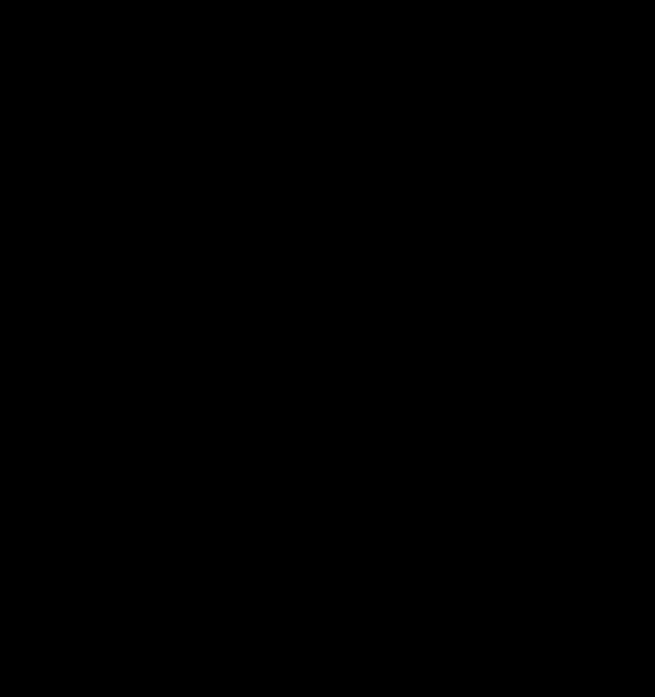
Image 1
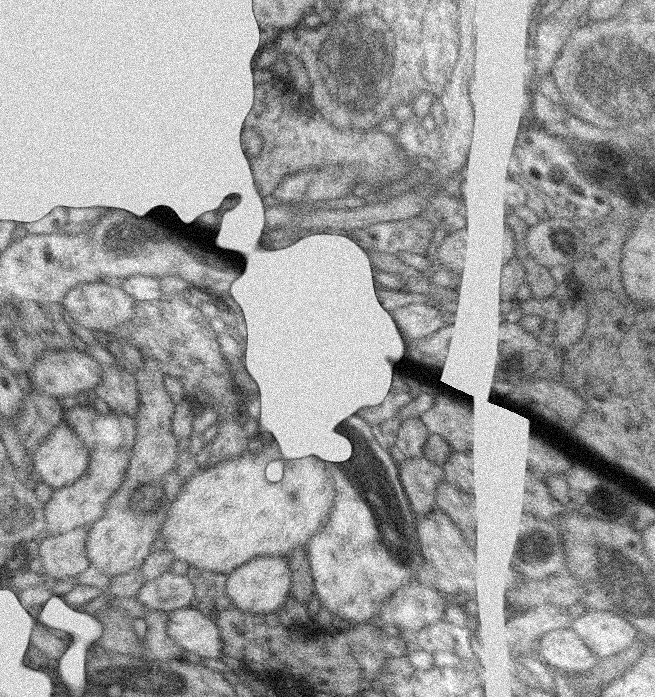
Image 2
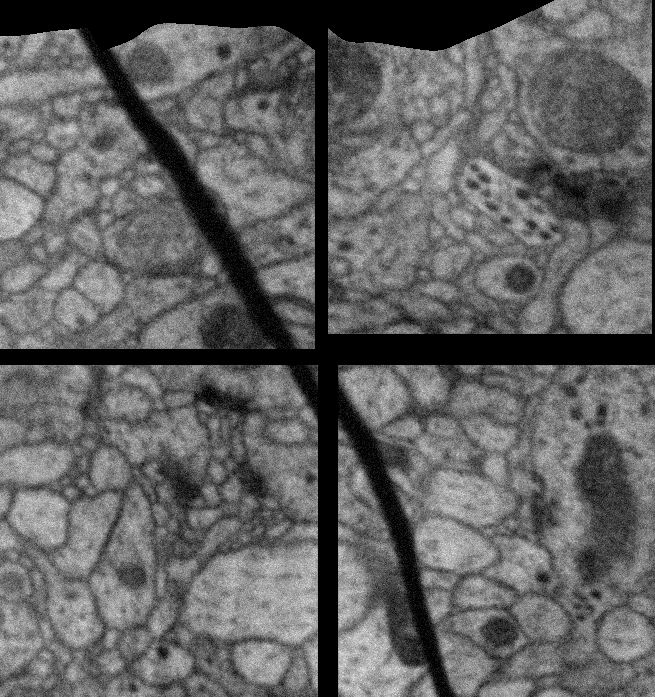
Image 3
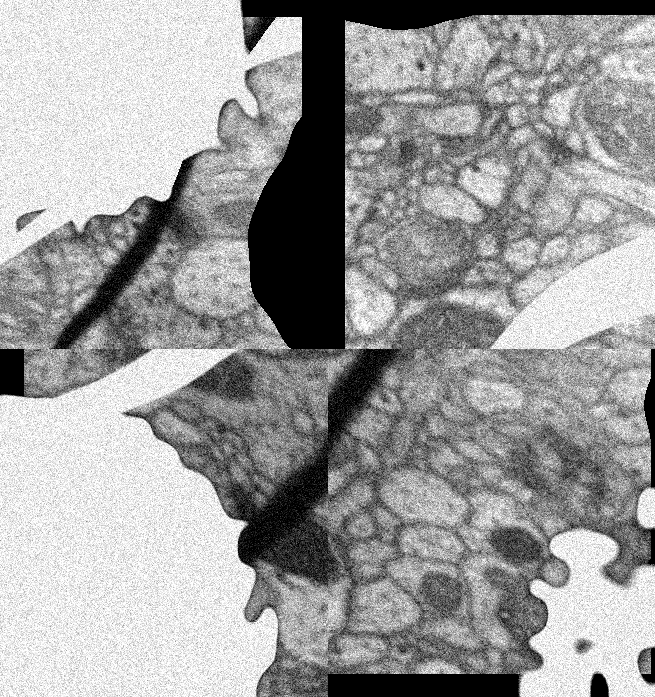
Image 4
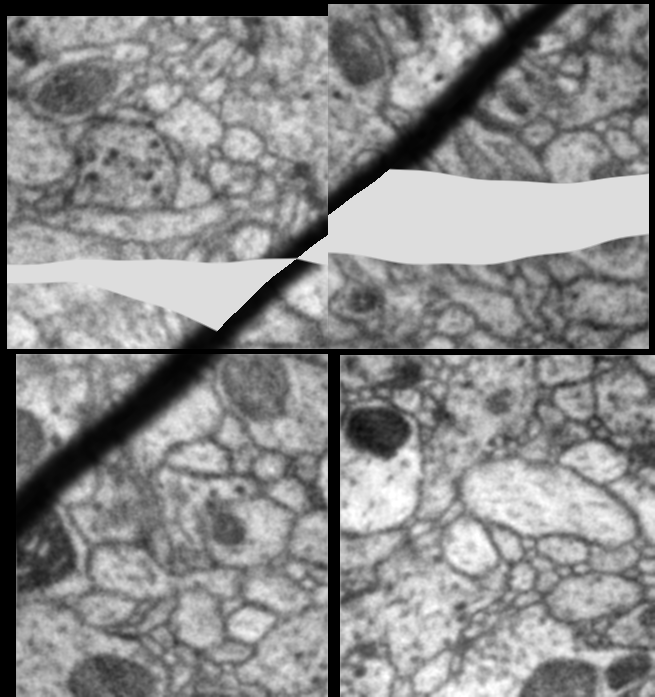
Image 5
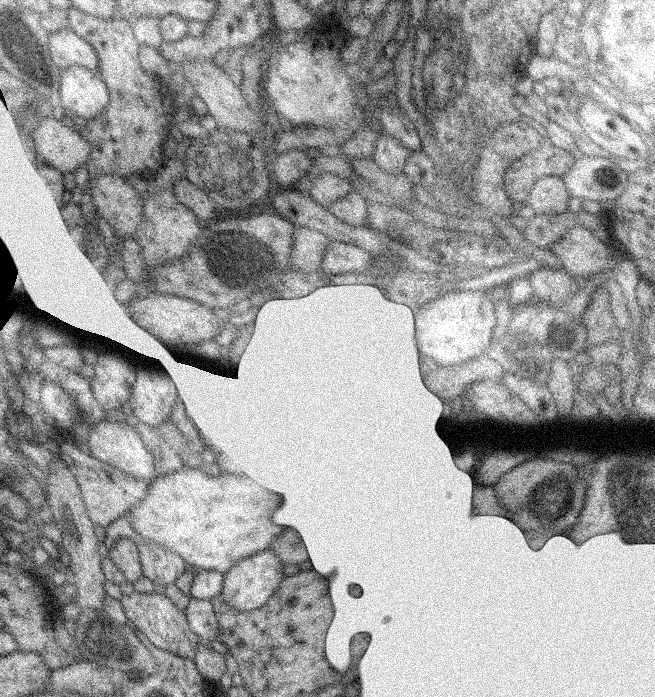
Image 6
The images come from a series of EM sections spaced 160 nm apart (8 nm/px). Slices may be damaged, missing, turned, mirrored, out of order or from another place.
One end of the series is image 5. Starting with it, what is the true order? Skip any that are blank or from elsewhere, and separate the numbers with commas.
5, 6, 4, 2, 3

